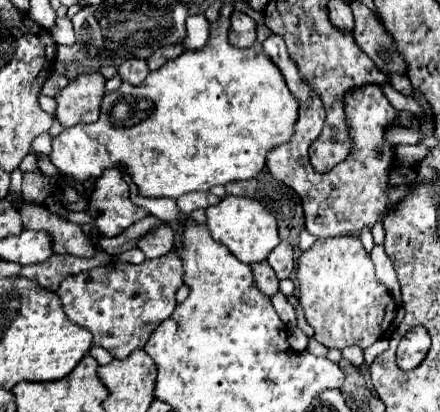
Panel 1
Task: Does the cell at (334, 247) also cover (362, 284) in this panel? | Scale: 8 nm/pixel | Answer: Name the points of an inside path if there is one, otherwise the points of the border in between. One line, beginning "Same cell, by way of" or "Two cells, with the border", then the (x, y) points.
Same cell, by way of (347, 268), (359, 276)

